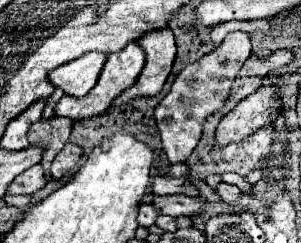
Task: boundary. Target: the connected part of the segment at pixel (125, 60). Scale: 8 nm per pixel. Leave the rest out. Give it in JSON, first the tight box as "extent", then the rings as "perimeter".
{"extent":[56,44,146,120],"perimeter":[[[128,44],[128,48],[124,48],[122,52],[116,52],[116,54],[108,54],[106,56],[106,62],[104,62],[104,68],[100,72],[100,78],[96,82],[96,86],[90,90],[90,94],[86,94],[84,98],[74,98],[74,96],[62,96],[62,100],[56,104],[56,114],[58,116],[66,116],[70,120],[84,120],[84,118],[94,118],[94,116],[102,116],[110,104],[114,102],[116,96],[120,96],[124,90],[128,90],[142,66],[144,66],[144,60],[146,60],[146,52],[138,46],[138,44]]]}

